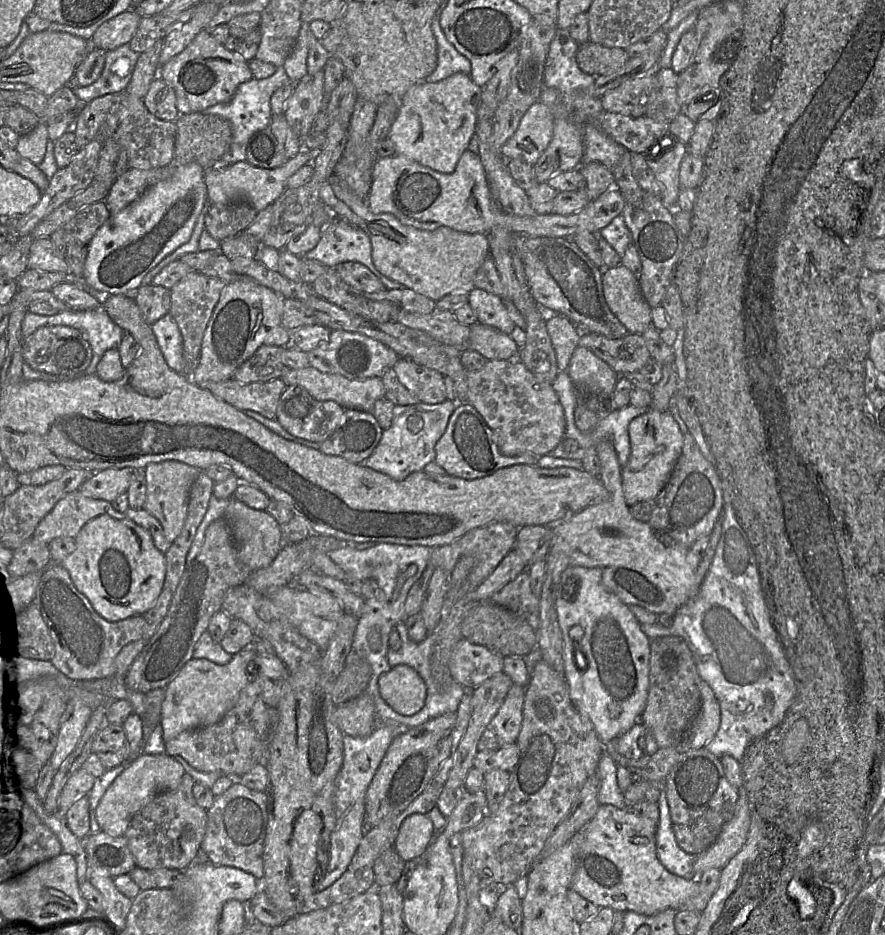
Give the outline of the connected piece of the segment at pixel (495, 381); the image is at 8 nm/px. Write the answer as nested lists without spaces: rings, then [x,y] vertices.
[[[488,360],[476,371],[467,371],[467,402],[484,418],[505,456],[531,453],[547,455],[563,440],[564,410],[552,383],[539,381],[518,360]]]

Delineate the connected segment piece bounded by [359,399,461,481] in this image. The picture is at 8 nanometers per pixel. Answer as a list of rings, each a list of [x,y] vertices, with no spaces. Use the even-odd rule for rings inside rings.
[[[448,400],[438,404],[419,402],[408,406],[394,407],[391,426],[383,430],[382,437],[372,454],[359,465],[370,468],[400,481],[413,472],[423,471],[424,467],[435,460],[435,445],[444,434],[450,416],[458,400]]]

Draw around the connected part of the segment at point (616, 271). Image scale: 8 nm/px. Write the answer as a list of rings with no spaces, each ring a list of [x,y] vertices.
[[[620,264],[603,269],[602,285],[605,300],[631,334],[642,334],[651,325],[651,306],[645,300],[638,277]]]

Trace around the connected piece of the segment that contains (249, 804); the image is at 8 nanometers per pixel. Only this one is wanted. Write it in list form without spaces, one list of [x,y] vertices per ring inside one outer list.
[[[235,780],[225,792],[214,796],[206,815],[206,829],[200,845],[203,857],[214,865],[239,868],[261,880],[264,875],[262,853],[267,826],[266,792],[251,790]]]

